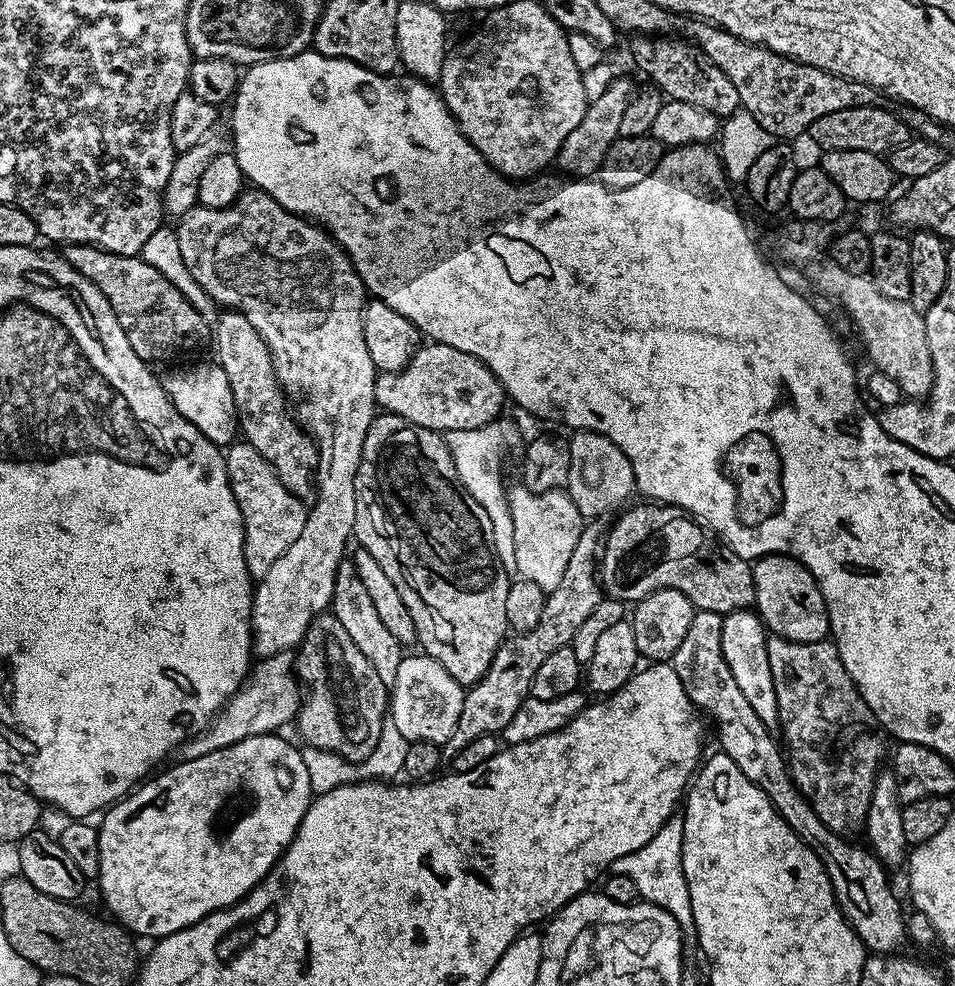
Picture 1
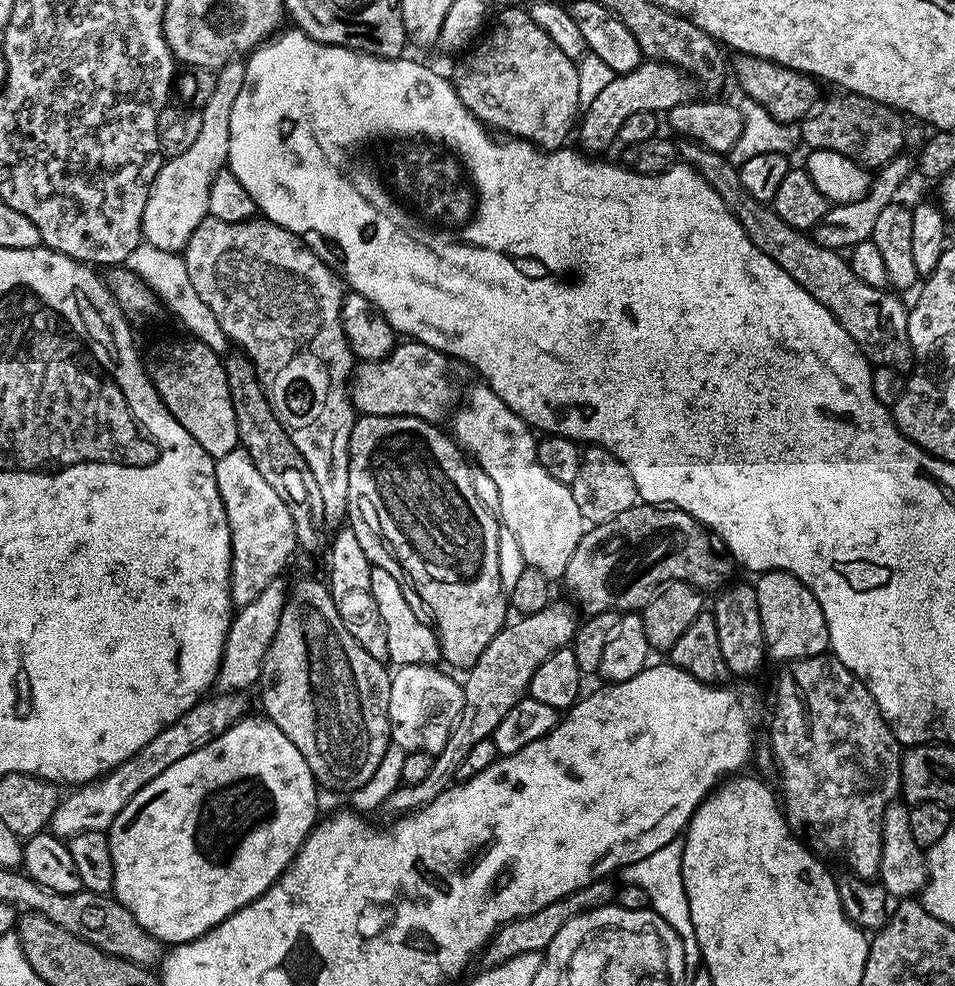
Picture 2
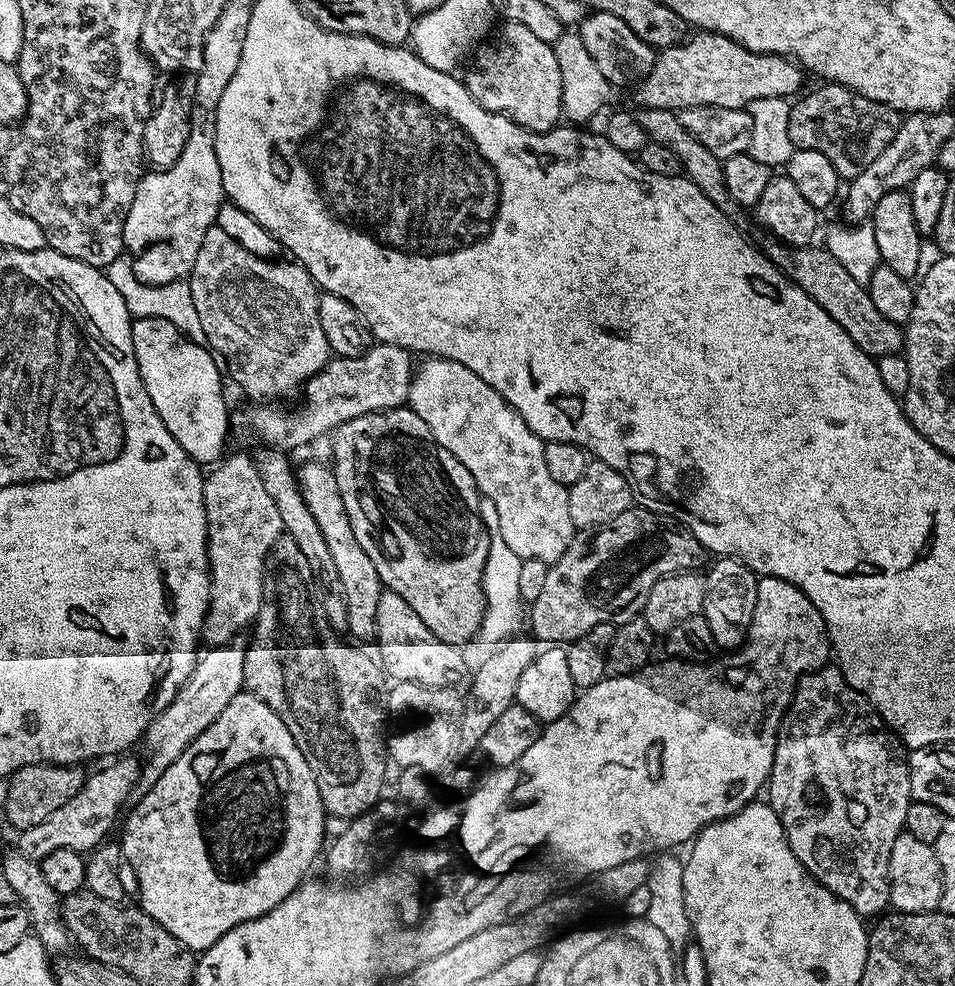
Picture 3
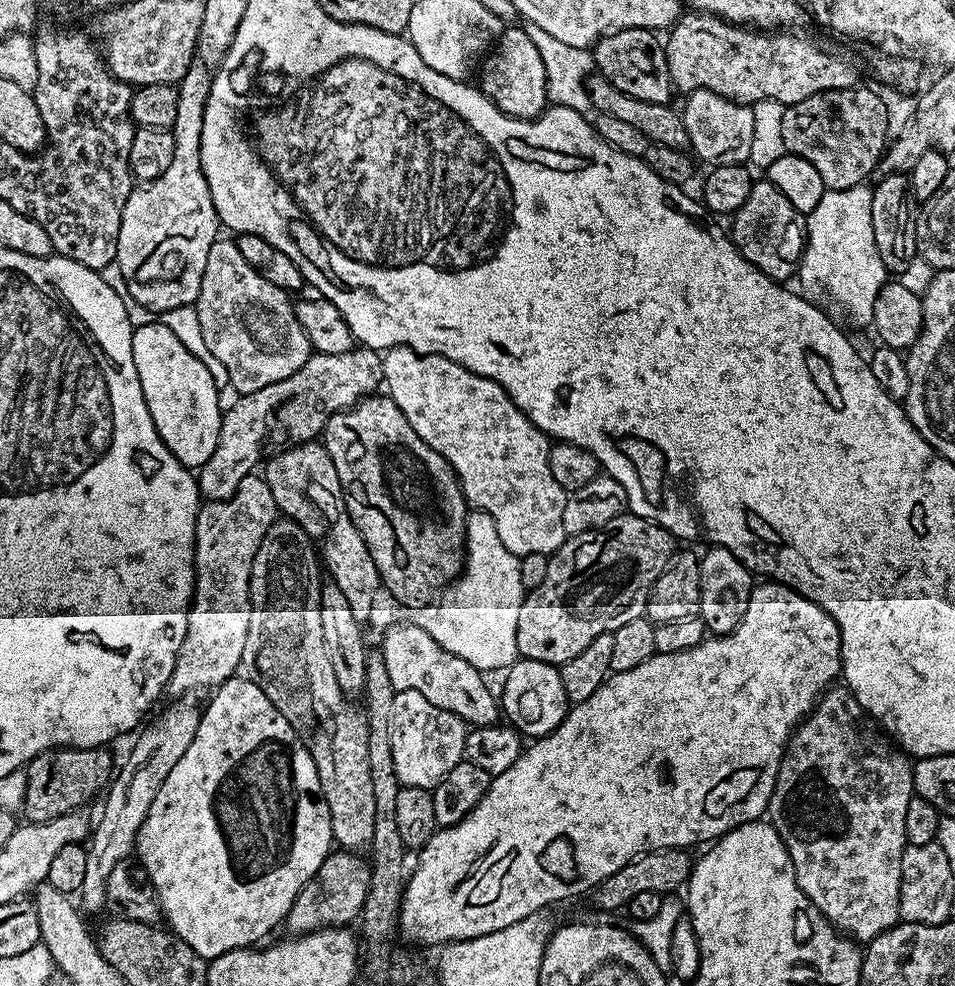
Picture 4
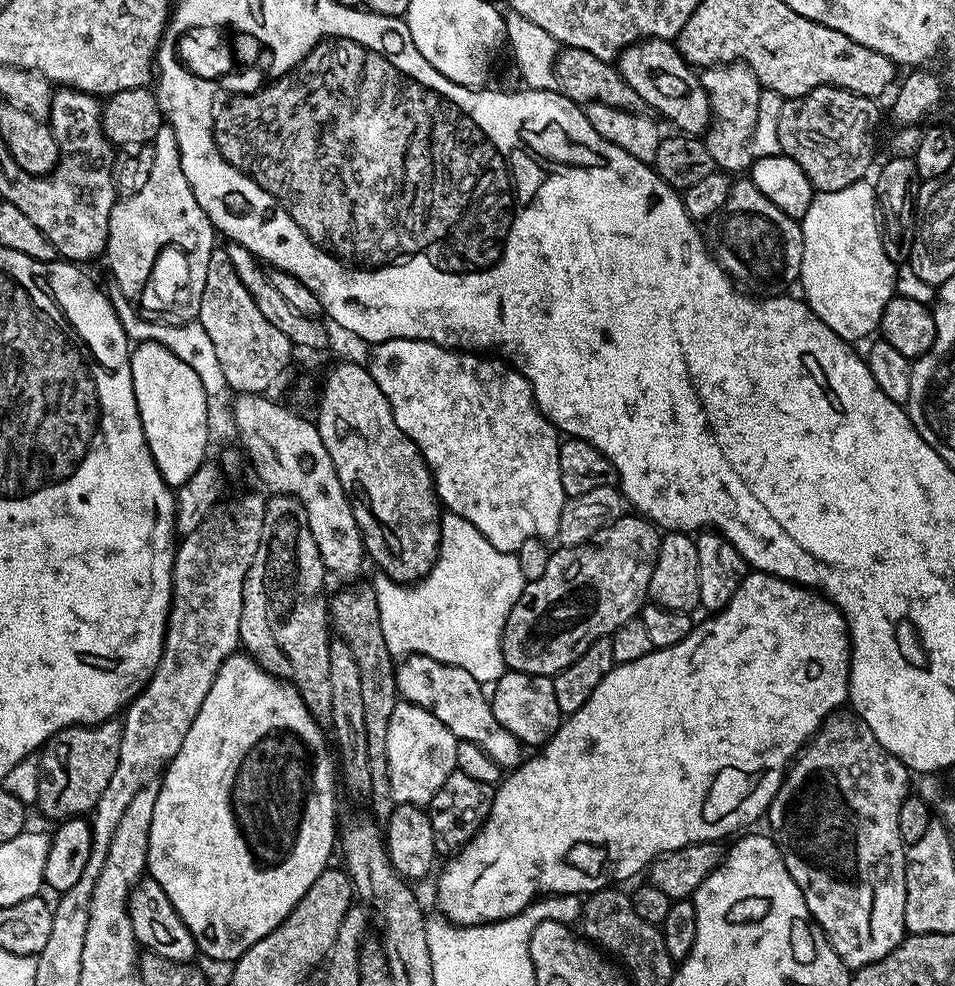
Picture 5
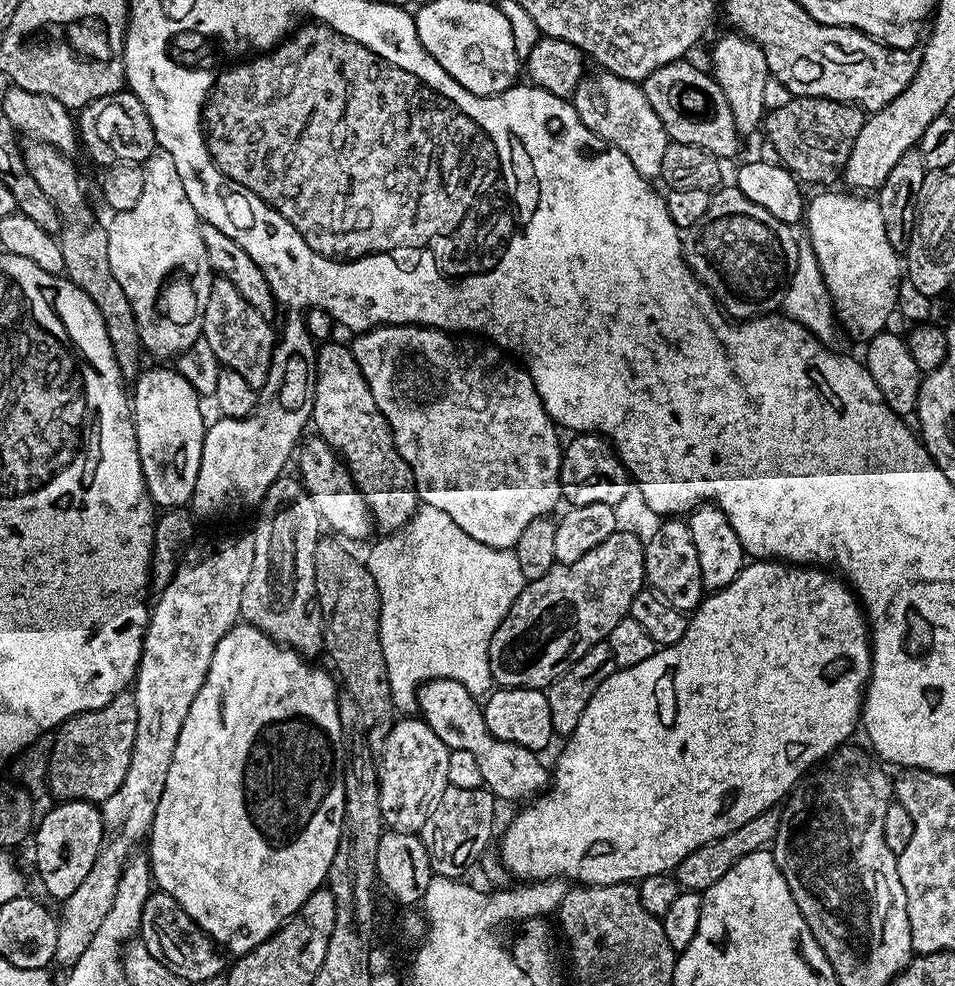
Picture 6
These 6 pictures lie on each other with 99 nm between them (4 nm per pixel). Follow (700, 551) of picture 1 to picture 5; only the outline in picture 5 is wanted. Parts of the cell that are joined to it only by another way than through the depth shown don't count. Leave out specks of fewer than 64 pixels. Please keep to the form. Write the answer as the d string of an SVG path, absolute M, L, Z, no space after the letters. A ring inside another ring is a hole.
M622 514L612 524L607 524L598 534L594 534L584 544L575 546L560 546L549 555L546 562L546 571L543 572L542 578L537 580L529 580L525 583L522 594L518 598L518 602L514 602L514 610L510 610L510 614L506 618L506 626L502 634L502 654L504 655L504 667L510 672L521 672L522 674L530 674L531 676L557 676L562 670L566 670L566 666L570 666L570 662L577 660L582 654L586 654L586 646L590 646L594 642L611 637L612 633L617 632L626 622L637 619L640 609L644 607L649 599L648 583L650 582L650 574L656 565L658 558L658 550L660 549L661 533L658 531L657 525L651 520L639 515Z

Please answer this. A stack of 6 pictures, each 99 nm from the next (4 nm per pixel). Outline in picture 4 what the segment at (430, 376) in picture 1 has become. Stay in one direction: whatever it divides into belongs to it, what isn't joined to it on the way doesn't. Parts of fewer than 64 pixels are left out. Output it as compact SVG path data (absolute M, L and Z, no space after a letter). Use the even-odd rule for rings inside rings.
M356 346L346 354L316 352L308 357L302 367L294 370L290 378L282 378L282 382L270 382L270 386L262 386L262 390L237 395L237 400L229 408L227 405L226 411L220 417L218 446L214 446L214 454L210 454L207 462L198 469L201 497L205 501L230 498L234 490L238 490L238 482L253 475L255 468L252 467L261 463L260 451L264 448L264 439L268 439L272 444L280 444L276 446L284 446L289 442L306 444L315 441L335 412L346 412L359 404L364 397L373 395L381 387L383 379L384 362L381 353L375 348Z

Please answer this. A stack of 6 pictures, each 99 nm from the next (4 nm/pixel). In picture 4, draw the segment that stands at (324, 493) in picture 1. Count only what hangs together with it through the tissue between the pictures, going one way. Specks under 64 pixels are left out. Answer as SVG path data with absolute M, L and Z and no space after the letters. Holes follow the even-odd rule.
M217 238L210 246L206 274L202 274L202 290L194 307L206 347L226 366L229 385L243 394L290 378L313 355L314 349L298 322L293 297L274 286L274 282L266 282L242 258L235 239L228 239ZM172 702L152 725L149 723L135 737L136 745L129 750L128 761L121 768L119 765L118 775L106 789L100 821L97 824L95 821L86 841L86 875L82 877L78 893L79 907L85 913L96 912L105 907L106 882L110 878L110 870L114 870L118 862L129 859L135 853L138 830L142 830L142 822L146 822L146 814L150 814L150 806L154 806L154 798L162 782L166 782L166 774L170 774L170 770L178 766L178 758L182 758L190 742L194 742L196 728L200 725L201 709L192 704L180 703L184 702Z

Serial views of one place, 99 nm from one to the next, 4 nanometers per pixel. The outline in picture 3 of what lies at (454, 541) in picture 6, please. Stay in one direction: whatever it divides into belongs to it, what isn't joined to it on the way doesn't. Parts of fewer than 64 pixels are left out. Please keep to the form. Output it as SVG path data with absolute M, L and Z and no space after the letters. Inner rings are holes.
M481 499L480 517L490 538L490 554L484 567L484 621L478 636L488 646L496 646L505 640L511 640L521 631L520 607L522 601L518 594L518 573L522 571L521 559L510 546L506 546L506 538L502 538L502 526L498 526L498 510L494 510L494 502Z

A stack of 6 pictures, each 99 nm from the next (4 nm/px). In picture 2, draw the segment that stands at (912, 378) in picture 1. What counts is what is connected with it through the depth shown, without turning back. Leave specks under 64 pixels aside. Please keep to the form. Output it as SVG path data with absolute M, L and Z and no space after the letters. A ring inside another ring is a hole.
M681 139L678 144L678 156L683 163L691 164L706 182L726 202L729 212L746 230L750 242L766 258L778 262L798 286L802 286L814 299L826 306L830 314L854 338L854 342L862 350L862 354L873 365L885 364L891 368L907 369L913 363L912 333L908 330L908 308L891 291L874 286L866 286L858 274L849 266L847 259L837 249L824 248L816 243L811 235L799 228L792 228L769 205L760 204L742 186L742 178L737 165L723 152L715 152L700 144Z

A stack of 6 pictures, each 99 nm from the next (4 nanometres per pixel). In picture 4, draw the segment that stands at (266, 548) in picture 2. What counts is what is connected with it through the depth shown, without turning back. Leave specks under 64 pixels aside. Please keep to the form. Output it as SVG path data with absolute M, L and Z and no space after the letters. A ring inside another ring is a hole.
M260 474L242 478L242 482L238 482L238 490L234 490L230 498L201 503L200 512L196 514L196 545L192 563L196 571L196 585L192 588L192 603L188 606L186 638L182 638L178 658L174 662L174 674L170 674L166 689L169 697L172 695L172 698L180 698L183 697L180 696L183 692L196 692L199 688L215 690L231 676L237 675L242 650L246 650L246 630L250 630L250 574L254 554L258 554L258 546L262 546L266 530L270 530L277 519L278 509L274 494L270 494L270 486Z

